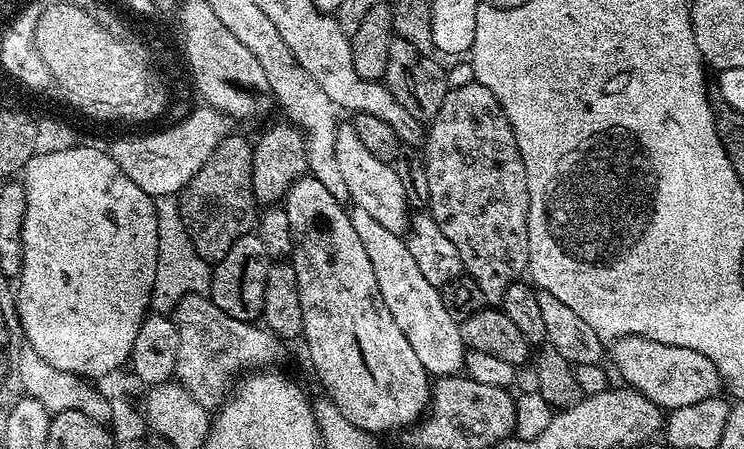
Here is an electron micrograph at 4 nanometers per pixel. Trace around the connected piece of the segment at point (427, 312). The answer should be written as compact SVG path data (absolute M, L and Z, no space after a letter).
M353 207L350 215L354 222L354 230L358 230L358 238L370 258L370 266L374 266L374 278L378 278L378 290L382 294L382 302L386 302L390 314L394 314L394 322L398 322L398 330L406 334L406 342L414 346L414 354L418 354L422 366L426 366L428 373L436 378L457 375L464 367L466 351L460 337L459 323L456 317L449 314L446 306L442 306L440 289L430 286L430 282L426 282L426 277L422 275L422 270L418 270L418 262L414 262L414 254L410 254L407 239L399 232L386 230L386 226L381 226L371 214L366 214L366 210Z

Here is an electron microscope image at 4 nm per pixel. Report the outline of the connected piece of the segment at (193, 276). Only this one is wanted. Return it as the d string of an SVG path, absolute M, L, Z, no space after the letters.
M161 196L156 200L156 217L158 217L158 266L150 308L153 313L168 314L188 293L204 294L209 291L210 264L194 250L190 234L186 234L186 226L182 226L180 202L176 196Z

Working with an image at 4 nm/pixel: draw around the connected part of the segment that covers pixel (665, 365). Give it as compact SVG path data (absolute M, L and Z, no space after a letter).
M698 350L688 352L688 360L610 360L610 364L627 387L637 388L661 410L694 406L694 402L717 395L722 388L720 371Z

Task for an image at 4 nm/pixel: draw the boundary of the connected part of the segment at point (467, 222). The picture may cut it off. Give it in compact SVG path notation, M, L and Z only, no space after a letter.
M469 82L449 87L438 110L426 128L423 141L422 167L429 186L427 211L438 222L442 234L454 242L458 258L462 258L464 272L478 282L485 305L503 301L506 286L517 283L528 266L528 211L530 194L526 182L526 166L516 145L514 130L494 94L486 86Z

